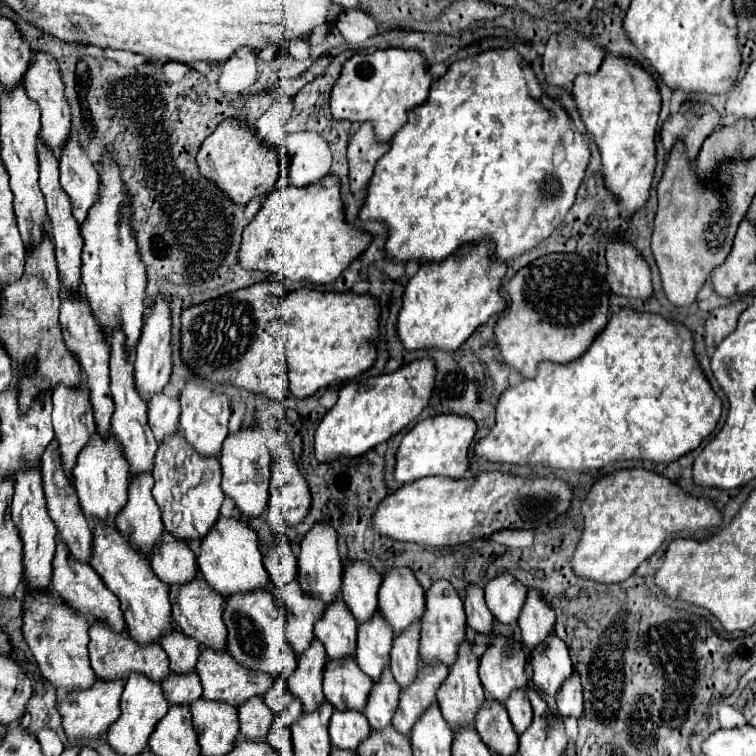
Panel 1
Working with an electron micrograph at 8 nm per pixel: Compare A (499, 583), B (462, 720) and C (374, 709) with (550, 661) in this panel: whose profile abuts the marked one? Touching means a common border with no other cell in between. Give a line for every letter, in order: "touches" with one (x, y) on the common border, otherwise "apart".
A: apart
B: apart
C: apart

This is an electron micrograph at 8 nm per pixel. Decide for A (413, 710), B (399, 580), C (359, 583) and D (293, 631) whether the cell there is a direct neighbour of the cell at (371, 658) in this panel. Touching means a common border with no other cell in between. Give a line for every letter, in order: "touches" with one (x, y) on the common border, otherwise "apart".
A: apart
B: touches (387, 622)
C: touches (368, 620)
D: apart

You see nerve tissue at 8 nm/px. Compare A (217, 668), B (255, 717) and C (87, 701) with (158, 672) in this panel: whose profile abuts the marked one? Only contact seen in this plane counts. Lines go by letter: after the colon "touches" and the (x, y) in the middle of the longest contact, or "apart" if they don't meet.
A: apart
B: apart
C: touches (111, 680)

